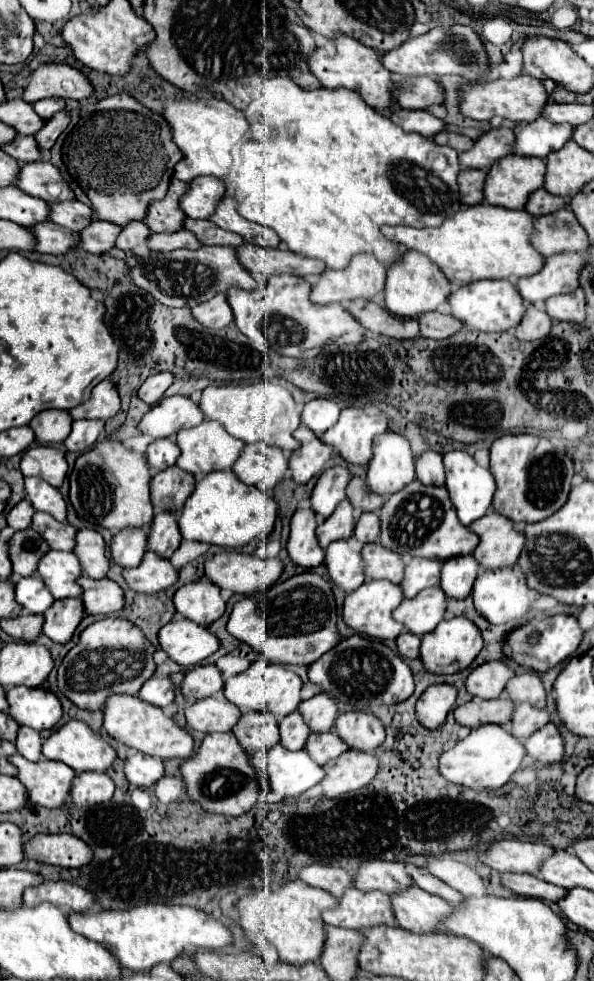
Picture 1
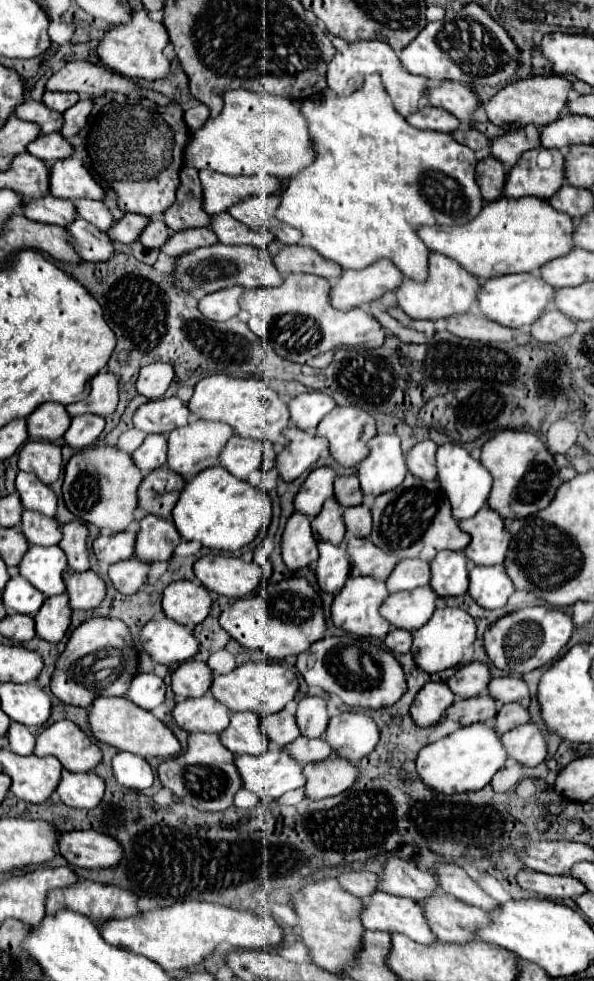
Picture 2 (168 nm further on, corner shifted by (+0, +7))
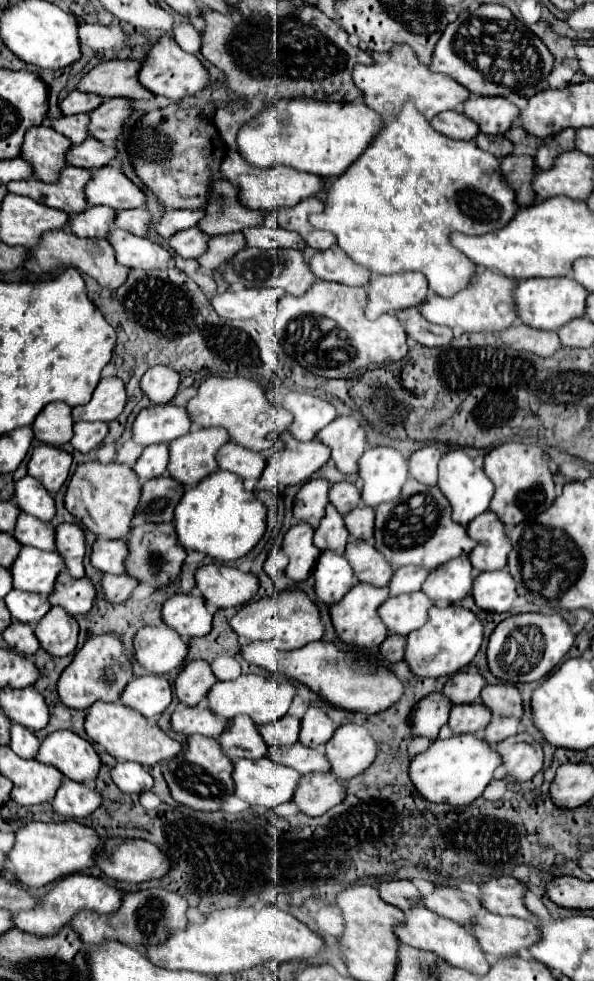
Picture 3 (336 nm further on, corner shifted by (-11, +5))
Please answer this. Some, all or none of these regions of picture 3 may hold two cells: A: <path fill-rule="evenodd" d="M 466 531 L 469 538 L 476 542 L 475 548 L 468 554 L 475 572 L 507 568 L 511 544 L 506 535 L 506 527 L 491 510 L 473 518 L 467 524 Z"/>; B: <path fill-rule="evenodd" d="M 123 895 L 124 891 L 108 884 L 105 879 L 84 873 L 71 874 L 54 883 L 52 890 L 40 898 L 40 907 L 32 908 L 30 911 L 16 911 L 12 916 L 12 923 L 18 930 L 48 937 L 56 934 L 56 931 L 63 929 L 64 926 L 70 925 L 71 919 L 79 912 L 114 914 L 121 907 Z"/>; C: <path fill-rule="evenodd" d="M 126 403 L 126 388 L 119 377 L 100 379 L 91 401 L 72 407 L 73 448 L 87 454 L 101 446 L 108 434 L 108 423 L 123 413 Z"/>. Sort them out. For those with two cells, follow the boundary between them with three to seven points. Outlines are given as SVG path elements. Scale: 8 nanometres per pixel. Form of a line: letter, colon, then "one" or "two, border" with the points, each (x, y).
A: one
B: one
C: two, border (74, 423), (80, 420), (98, 420), (107, 423)

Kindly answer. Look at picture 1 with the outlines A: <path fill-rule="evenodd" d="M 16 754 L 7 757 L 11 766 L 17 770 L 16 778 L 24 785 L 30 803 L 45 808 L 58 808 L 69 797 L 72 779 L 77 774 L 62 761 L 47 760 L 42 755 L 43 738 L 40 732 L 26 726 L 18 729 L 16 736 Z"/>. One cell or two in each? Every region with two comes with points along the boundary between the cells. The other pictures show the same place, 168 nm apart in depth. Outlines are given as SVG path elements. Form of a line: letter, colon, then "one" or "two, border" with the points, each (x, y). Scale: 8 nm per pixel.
A: two, border (16, 752), (32, 761), (43, 758)

